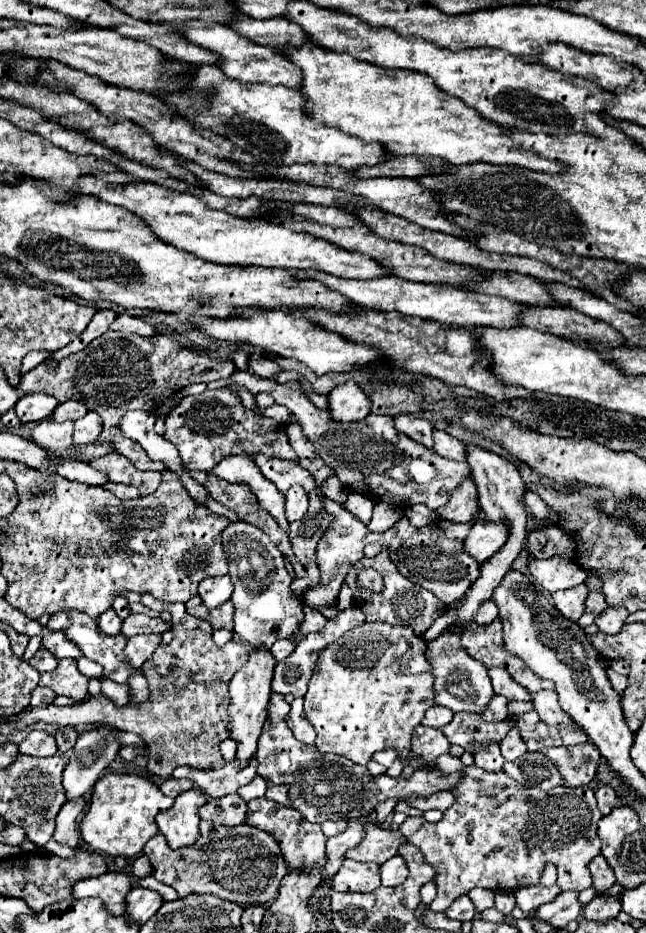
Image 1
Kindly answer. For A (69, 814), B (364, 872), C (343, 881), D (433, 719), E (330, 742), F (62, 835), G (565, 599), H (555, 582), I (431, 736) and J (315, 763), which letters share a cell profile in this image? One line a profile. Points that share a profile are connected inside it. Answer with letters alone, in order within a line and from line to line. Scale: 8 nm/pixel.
A F
B C
D
E
G
H
I
J

